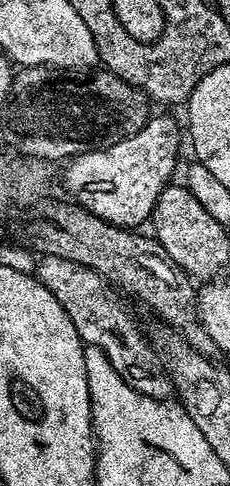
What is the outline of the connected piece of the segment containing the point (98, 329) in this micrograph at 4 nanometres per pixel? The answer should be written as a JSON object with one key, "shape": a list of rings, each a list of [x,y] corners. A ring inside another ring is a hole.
{"shape":[[[44,255],[38,261],[39,282],[53,293],[53,297],[57,297],[57,301],[61,301],[61,309],[69,313],[69,321],[73,321],[73,329],[77,329],[84,344],[101,349],[101,353],[109,357],[109,365],[113,365],[119,376],[142,395],[170,400],[173,395],[171,380],[161,373],[161,359],[156,348],[147,344],[138,321],[131,316],[130,309],[122,303],[124,300],[107,280],[93,269],[65,257]]]}

